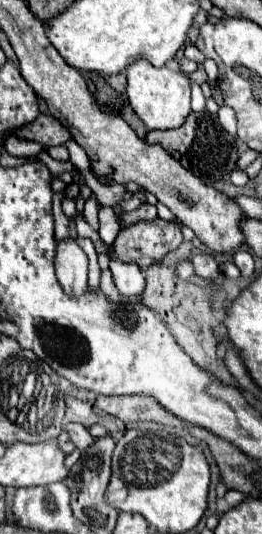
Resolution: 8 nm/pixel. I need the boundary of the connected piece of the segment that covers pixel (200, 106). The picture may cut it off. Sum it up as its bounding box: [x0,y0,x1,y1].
[191,81,207,113]

